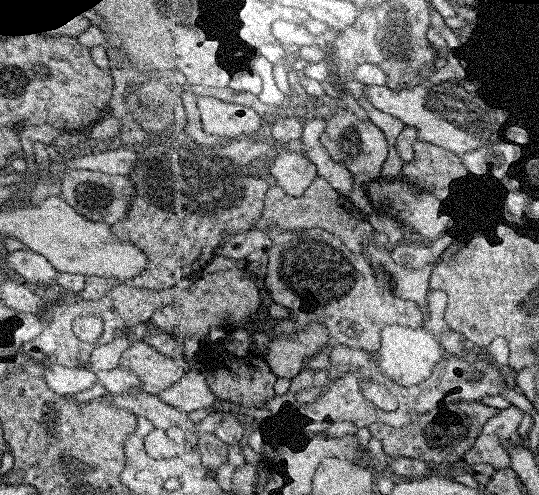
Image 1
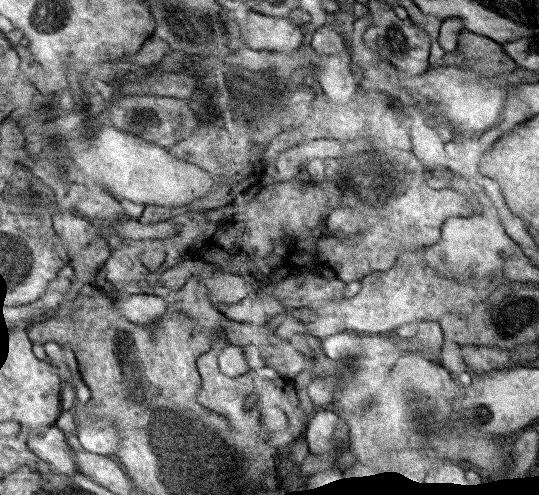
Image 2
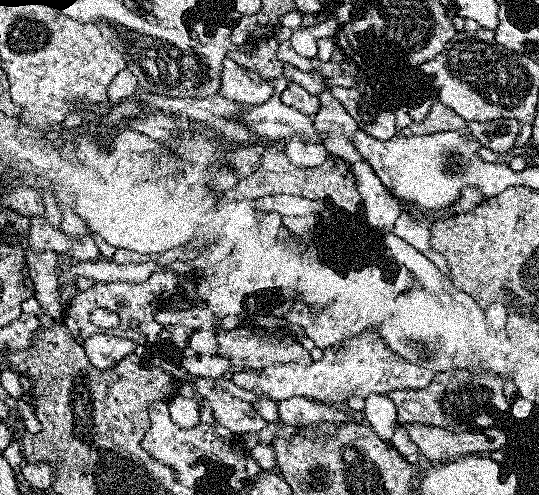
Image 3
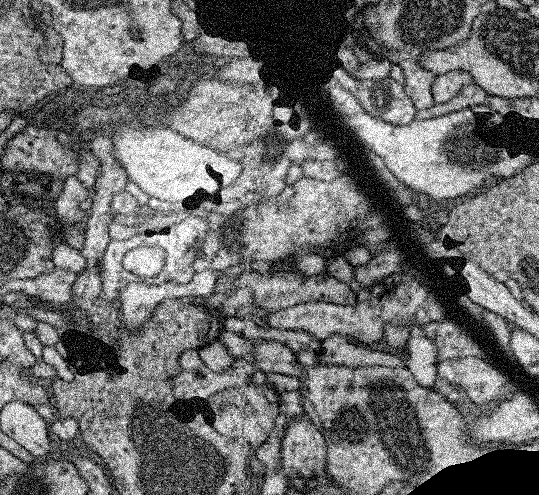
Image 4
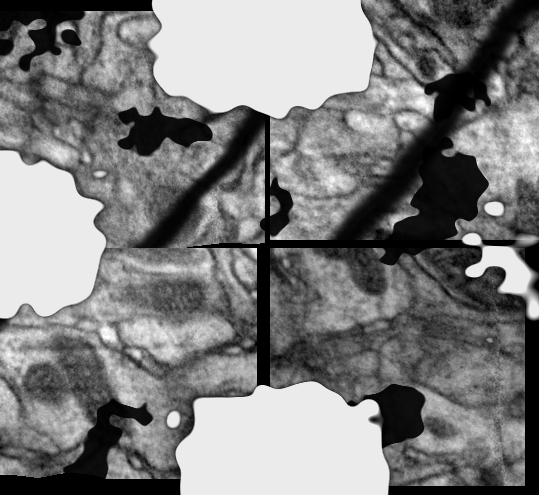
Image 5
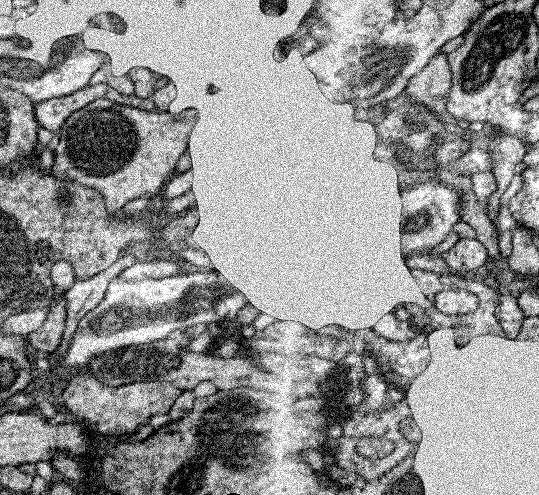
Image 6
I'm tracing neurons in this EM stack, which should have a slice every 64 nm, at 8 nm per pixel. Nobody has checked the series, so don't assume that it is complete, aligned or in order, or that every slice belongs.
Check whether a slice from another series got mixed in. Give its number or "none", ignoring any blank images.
none

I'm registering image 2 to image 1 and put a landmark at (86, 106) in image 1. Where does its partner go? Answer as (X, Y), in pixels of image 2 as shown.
(126, 33)

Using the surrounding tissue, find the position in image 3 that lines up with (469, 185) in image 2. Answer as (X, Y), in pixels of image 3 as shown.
(418, 258)

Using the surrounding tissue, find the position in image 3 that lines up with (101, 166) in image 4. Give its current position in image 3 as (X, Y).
(72, 215)

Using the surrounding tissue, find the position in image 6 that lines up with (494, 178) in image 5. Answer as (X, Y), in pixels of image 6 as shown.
(74, 241)

